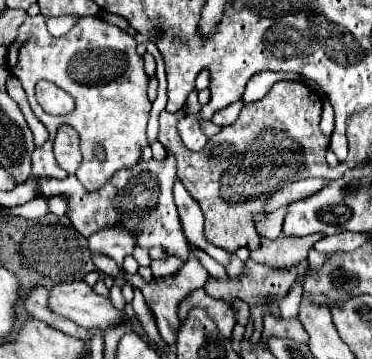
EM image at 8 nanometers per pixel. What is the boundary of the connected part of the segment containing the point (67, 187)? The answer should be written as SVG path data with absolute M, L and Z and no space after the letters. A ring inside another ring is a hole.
M166 152L166 158L162 160L156 158L140 160L136 166L116 172L96 192L88 192L86 188L82 188L72 174L66 180L40 178L38 194L40 196L66 194L70 200L68 218L74 224L74 228L86 238L96 230L104 230L108 226L124 226L132 230L132 234L136 234L138 246L162 246L170 254L176 254L164 260L152 260L152 274L156 278L166 278L166 276L174 276L184 266L189 256L188 242L184 240L182 234L176 204L172 202L174 180L176 180L176 158L170 152Z

